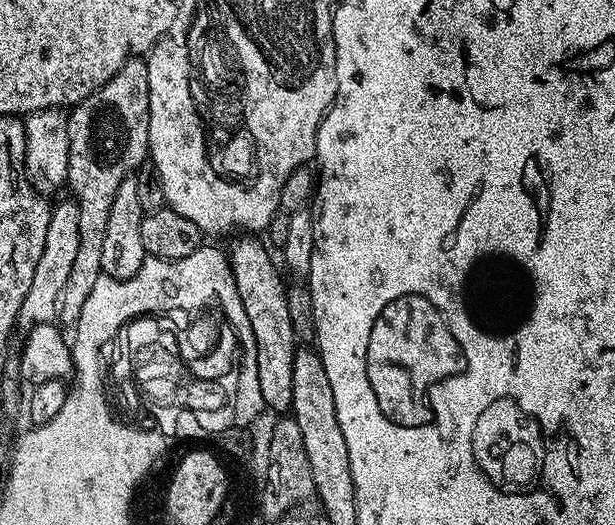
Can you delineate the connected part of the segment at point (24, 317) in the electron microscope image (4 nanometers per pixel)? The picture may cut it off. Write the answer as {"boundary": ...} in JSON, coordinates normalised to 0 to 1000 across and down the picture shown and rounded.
{"boundary":[[[117,381],[88,385],[78,419],[78,451],[72,455],[72,480],[65,480],[65,497],[52,518],[52,541],[46,549],[46,564],[39,564],[39,579],[29,596],[29,613],[37,623],[86,615],[94,596],[98,554],[111,541],[111,526],[117,520],[117,503],[124,495],[124,480],[130,472],[130,396]]]}

